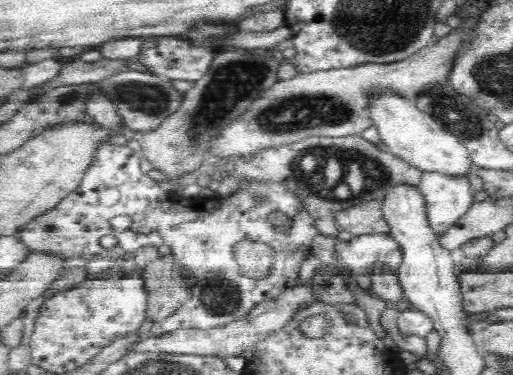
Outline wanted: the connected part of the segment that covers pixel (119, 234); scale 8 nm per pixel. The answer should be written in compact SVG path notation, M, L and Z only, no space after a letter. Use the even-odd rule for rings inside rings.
M111 143L101 147L92 166L97 170L89 170L80 188L19 230L23 244L28 249L52 249L53 252L67 253L68 258L87 260L98 256L121 259L127 252L134 253L141 245L168 245L177 260L188 264L196 286L191 298L171 316L154 322L149 332L153 337L181 329L209 331L230 324L241 320L258 304L276 299L299 284L297 274L301 262L310 253L309 246L320 232L302 202L291 191L283 186L250 184L246 191L238 190L226 197L203 195L198 199L187 198L161 190L158 182L141 172L142 158L139 152L127 146ZM272 211L288 214L293 220L292 227L288 231L276 231L266 220ZM119 215L131 216L130 228L123 231L113 228L109 220ZM105 234L115 236L118 243L110 249L104 248L99 239ZM245 238L265 243L273 251L268 272L261 278L243 274L234 257L233 245Z

